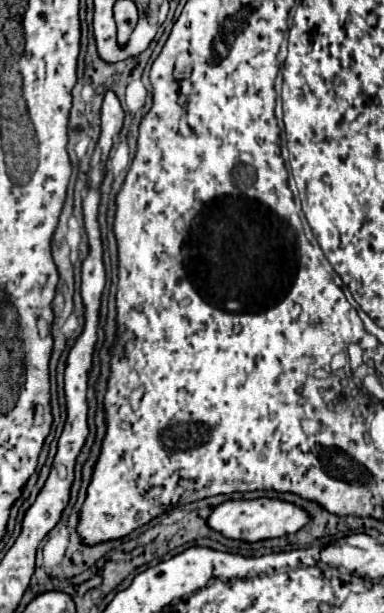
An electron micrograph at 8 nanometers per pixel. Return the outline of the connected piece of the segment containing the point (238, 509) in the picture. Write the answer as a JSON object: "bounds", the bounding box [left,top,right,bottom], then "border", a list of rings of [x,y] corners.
{"bounds":[207,499,309,543],"border":[[[253,499],[253,501],[225,501],[219,503],[211,515],[207,517],[207,525],[217,531],[223,533],[227,539],[239,539],[239,541],[247,541],[247,543],[255,543],[255,541],[265,541],[265,539],[275,539],[275,537],[283,537],[289,533],[299,531],[305,523],[309,521],[307,513],[299,507],[295,507],[293,503],[281,501],[281,499]]]}

